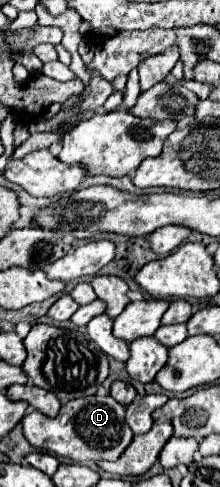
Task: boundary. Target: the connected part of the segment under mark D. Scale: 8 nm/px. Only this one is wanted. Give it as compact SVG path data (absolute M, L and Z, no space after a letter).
M110 395L72 399L60 407L56 417L46 417L40 411L32 411L22 419L22 425L24 437L30 445L74 461L116 461L134 437L124 419L124 405L114 401Z

